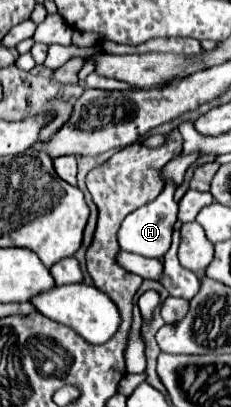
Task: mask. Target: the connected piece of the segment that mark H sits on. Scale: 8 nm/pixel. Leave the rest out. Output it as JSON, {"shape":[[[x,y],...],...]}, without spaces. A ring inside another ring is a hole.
{"shape":[[[167,182],[165,190],[149,204],[141,206],[139,210],[131,212],[123,222],[117,232],[117,242],[119,248],[125,252],[133,252],[145,258],[163,258],[165,252],[171,246],[171,234],[173,234],[173,224],[177,220],[177,202],[173,200],[175,184]]]}

